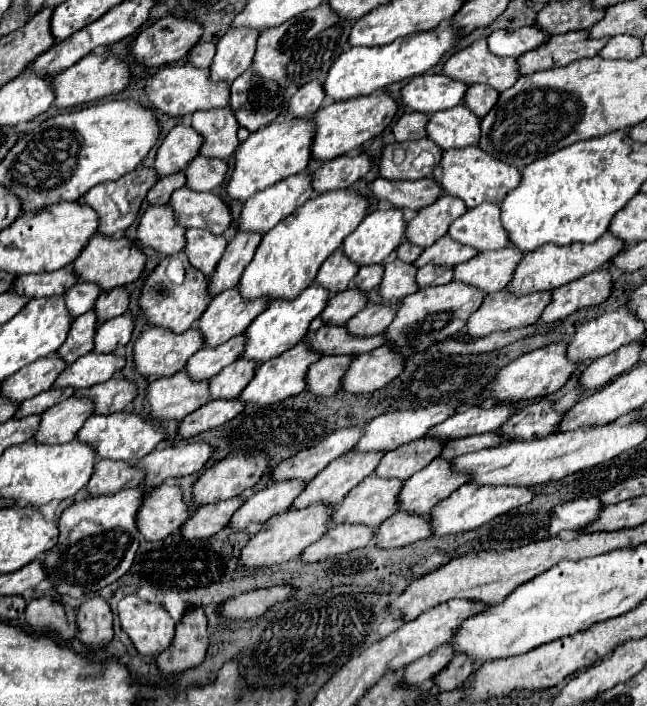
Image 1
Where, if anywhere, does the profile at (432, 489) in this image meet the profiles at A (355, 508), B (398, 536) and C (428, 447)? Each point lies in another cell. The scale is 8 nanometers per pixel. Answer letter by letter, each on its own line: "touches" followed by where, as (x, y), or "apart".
A: touches (396, 496)
B: touches (412, 513)
C: touches (420, 469)

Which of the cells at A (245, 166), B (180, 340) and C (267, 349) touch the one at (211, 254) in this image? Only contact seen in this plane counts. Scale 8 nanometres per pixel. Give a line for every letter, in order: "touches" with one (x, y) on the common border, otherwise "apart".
A: apart
B: apart
C: apart

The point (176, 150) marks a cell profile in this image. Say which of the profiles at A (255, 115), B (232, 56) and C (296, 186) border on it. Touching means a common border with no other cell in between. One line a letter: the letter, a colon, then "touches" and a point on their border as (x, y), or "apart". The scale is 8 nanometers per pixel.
A: apart
B: apart
C: apart

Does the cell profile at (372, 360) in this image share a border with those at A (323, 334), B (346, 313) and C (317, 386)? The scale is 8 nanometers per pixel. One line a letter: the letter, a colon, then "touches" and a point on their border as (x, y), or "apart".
A: touches (366, 351)
B: apart
C: touches (344, 373)

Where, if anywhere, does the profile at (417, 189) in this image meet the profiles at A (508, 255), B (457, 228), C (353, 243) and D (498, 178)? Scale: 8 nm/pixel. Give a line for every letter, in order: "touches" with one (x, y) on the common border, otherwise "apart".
A: apart
B: apart
C: touches (394, 207)
D: touches (437, 183)

